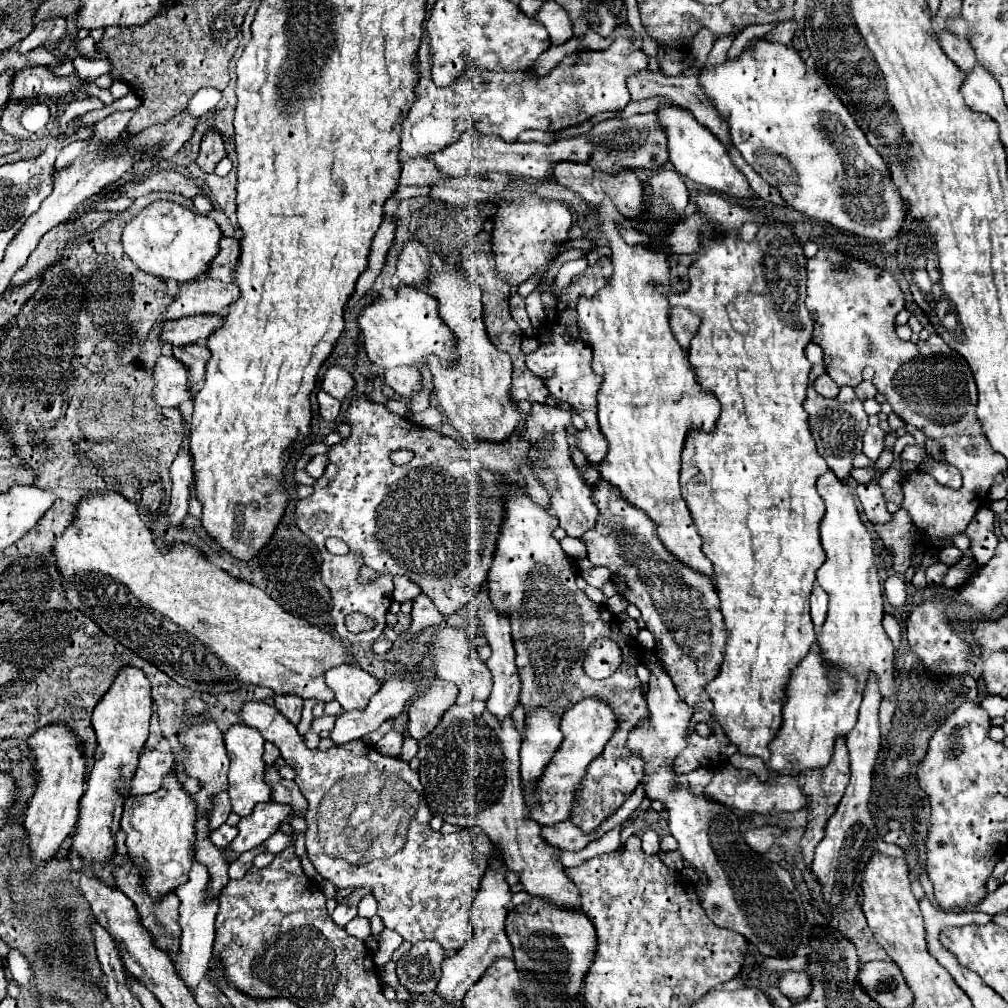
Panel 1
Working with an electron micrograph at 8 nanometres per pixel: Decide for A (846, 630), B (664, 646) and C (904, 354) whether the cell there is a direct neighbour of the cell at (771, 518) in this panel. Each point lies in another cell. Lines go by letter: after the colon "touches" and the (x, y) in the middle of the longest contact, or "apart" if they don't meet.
A: touches (819, 523)
B: touches (725, 638)
C: touches (805, 299)

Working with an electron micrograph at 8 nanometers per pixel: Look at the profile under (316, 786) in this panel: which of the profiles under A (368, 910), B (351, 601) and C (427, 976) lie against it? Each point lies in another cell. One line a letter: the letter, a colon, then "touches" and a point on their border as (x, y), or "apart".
A: touches (376, 901)
B: apart
C: touches (433, 940)

